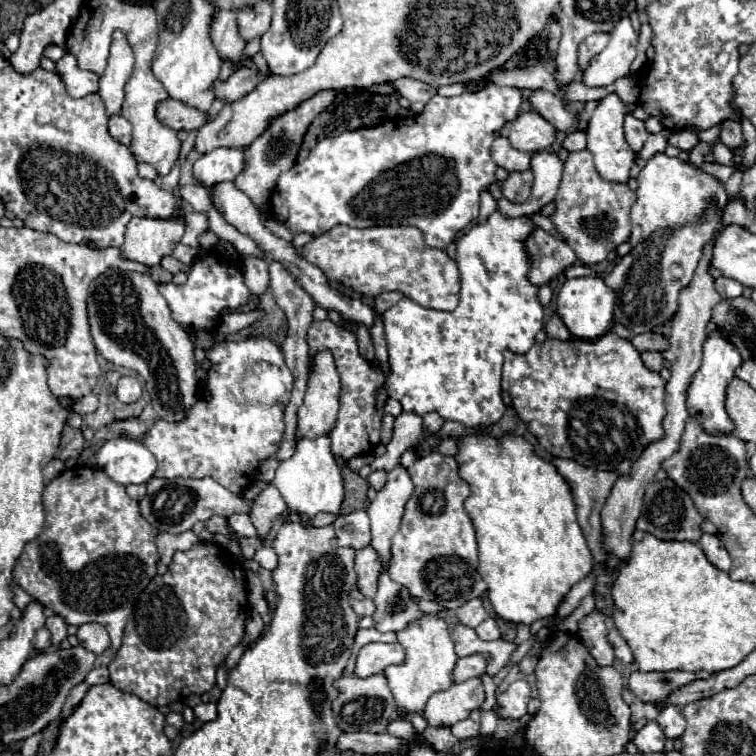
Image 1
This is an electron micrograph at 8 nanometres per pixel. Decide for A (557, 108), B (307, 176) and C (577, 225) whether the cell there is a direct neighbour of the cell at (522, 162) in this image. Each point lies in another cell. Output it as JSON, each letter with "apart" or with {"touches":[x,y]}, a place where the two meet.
{"A":"apart","B":{"touches":[490,152]},"C":"apart"}

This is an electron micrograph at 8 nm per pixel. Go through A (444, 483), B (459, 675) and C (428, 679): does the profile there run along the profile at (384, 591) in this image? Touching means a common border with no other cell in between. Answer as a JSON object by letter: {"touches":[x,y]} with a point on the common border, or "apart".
{"A":{"touches":[399,583]},"B":"apart","C":{"touches":[408,623]}}

